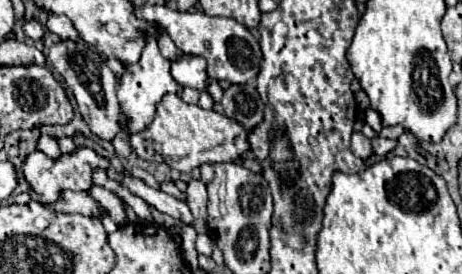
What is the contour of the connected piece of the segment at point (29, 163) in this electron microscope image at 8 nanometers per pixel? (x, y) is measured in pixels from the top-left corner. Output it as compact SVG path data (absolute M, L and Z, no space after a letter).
M76 148L72 154L60 154L56 160L46 156L40 150L30 152L24 162L22 162L22 172L26 182L30 184L30 198L44 204L44 206L52 206L62 190L72 190L72 192L88 192L94 186L94 178L92 174L96 170L108 170L110 162L106 158L102 158L98 152L94 152L92 148Z

